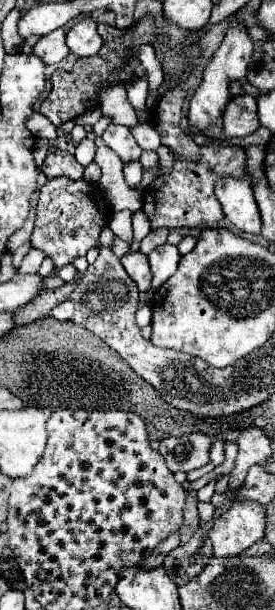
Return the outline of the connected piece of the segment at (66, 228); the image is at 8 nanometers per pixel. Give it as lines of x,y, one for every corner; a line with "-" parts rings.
51,178
43,184
39,192
31,246
43,250
45,256
53,260
55,264
53,274
57,274
63,266
71,264
75,258
85,256
91,248
99,246
99,234
107,222
109,222
109,212
105,212
99,206
93,184
85,180

